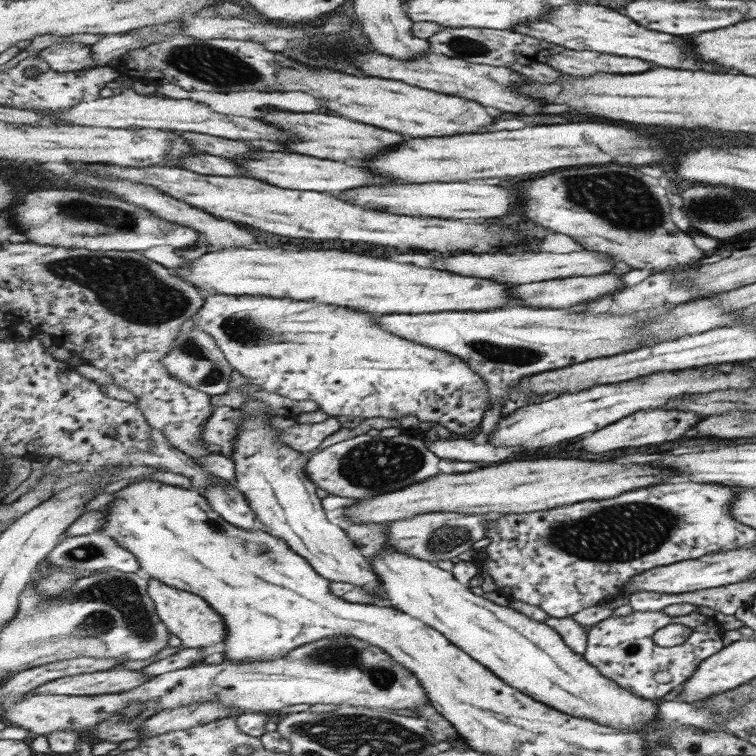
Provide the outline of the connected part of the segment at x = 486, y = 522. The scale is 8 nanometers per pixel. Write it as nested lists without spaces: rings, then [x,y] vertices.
[[[434,512],[415,515],[390,524],[390,544],[394,550],[436,563],[459,557],[463,552],[473,549],[473,544],[488,538],[490,523],[497,525],[503,513],[465,514],[459,512]]]

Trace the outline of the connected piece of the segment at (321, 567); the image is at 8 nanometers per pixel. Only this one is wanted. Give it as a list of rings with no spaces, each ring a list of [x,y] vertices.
[[[249,399],[241,409],[247,417],[243,417],[243,423],[239,425],[232,459],[236,464],[236,487],[246,495],[256,514],[253,530],[271,531],[331,582],[355,584],[383,596],[382,579],[375,574],[370,560],[362,556],[341,526],[329,522],[321,496],[317,494],[319,487],[306,471],[310,457],[283,441],[281,431],[269,422],[273,420],[273,414],[267,403]]]

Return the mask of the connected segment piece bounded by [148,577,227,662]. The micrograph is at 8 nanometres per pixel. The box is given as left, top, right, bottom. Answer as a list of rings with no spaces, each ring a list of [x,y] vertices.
[[[149,577],[149,594],[154,600],[159,618],[166,623],[167,628],[181,640],[178,647],[166,646],[161,650],[161,654],[155,654],[155,662],[174,655],[177,651],[187,648],[204,649],[206,646],[213,646],[217,642],[226,642],[227,640],[227,622],[211,604],[197,594],[177,590],[159,579]]]

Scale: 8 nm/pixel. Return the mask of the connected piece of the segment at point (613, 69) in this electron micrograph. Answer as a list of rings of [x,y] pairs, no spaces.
[[[565,50],[563,54],[551,58],[547,64],[553,68],[571,74],[571,76],[595,76],[599,72],[609,74],[643,74],[649,68],[653,68],[649,62],[641,58],[627,58],[627,56],[615,56],[615,54],[595,54],[595,52],[577,52],[577,50]]]

